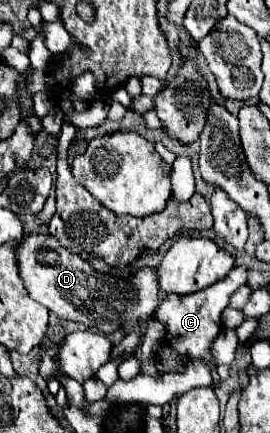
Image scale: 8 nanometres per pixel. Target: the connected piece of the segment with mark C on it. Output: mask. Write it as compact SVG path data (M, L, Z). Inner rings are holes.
M234 267L224 279L220 279L218 283L214 283L214 285L202 289L202 291L182 295L182 297L176 297L176 295L164 297L158 311L156 311L156 317L168 327L168 343L176 349L176 353L190 355L190 357L196 355L196 359L208 361L208 363L212 361L212 385L214 387L218 387L222 383L222 379L216 373L216 363L214 363L210 349L212 349L214 339L218 337L218 333L222 329L220 315L228 307L232 293L246 283L246 273L248 271L244 267Z

